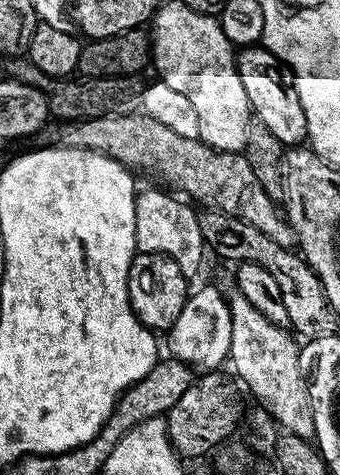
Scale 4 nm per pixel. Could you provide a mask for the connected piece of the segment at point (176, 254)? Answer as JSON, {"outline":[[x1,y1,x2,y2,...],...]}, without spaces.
{"outline":[[139,190,135,194,135,248,141,253,166,255,172,261,176,261,176,265,180,265,180,269,187,277,194,277,194,274,202,267,202,251,204,252,202,234,200,233,200,221,198,220,199,212,185,198,179,197,169,190,161,190]]}

